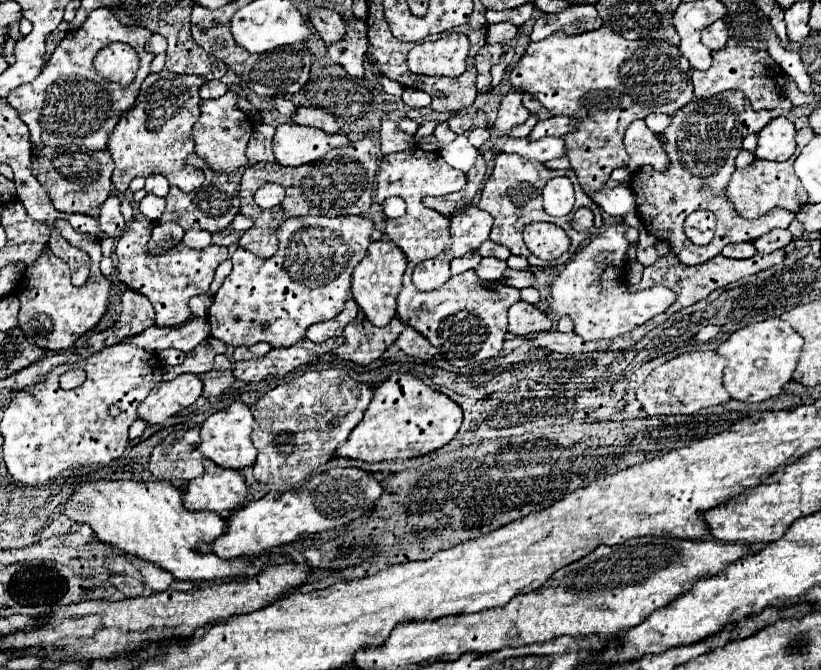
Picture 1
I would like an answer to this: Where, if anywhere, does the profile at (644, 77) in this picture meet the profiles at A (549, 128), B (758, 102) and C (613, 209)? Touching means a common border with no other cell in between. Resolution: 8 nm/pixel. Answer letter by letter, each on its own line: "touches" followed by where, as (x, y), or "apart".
A: touches (570, 117)
B: touches (692, 85)
C: touches (598, 191)

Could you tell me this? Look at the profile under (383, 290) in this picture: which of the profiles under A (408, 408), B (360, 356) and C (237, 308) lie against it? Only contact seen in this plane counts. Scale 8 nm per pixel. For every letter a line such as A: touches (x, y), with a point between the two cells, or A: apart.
A: apart
B: touches (374, 324)
C: touches (354, 268)

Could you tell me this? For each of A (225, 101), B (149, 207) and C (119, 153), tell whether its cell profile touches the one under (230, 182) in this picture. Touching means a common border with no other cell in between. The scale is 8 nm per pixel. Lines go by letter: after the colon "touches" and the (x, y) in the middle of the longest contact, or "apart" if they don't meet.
A: touches (223, 173)
B: touches (164, 210)
C: touches (185, 191)

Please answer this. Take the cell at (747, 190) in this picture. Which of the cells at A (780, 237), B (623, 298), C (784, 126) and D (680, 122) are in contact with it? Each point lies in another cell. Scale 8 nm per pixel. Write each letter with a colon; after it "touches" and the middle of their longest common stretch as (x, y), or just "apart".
A: apart
B: apart
C: touches (773, 160)
D: touches (741, 215)

